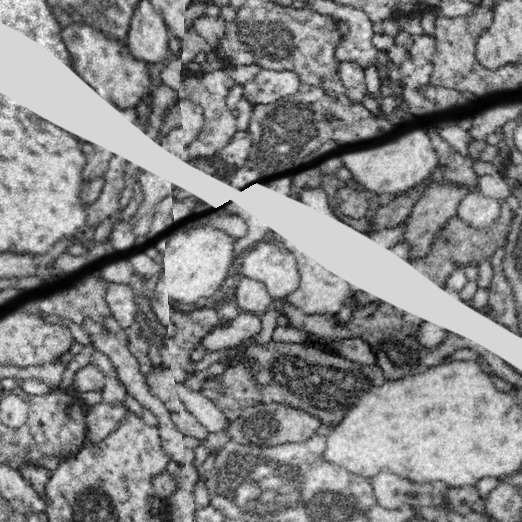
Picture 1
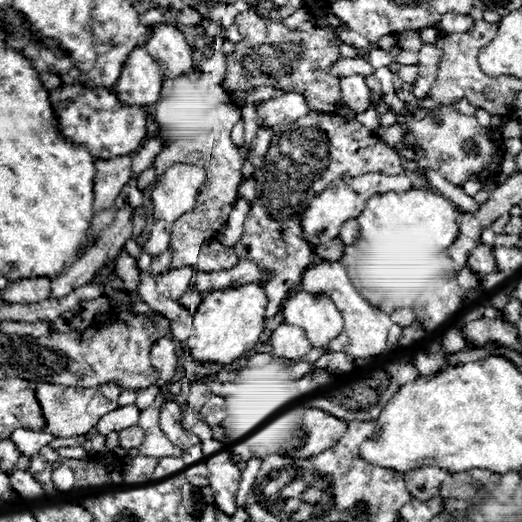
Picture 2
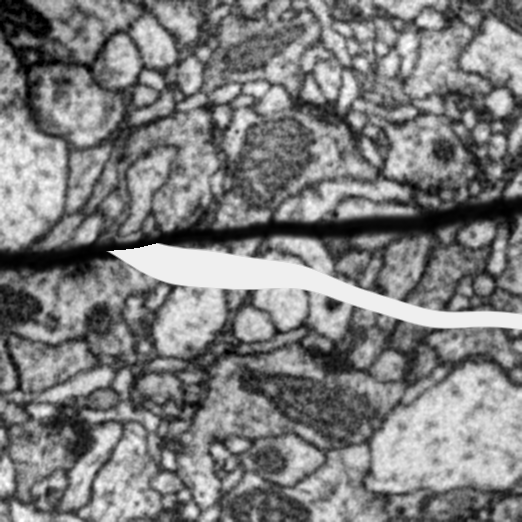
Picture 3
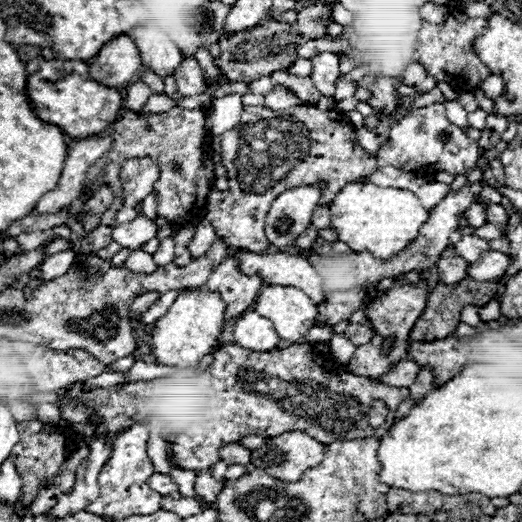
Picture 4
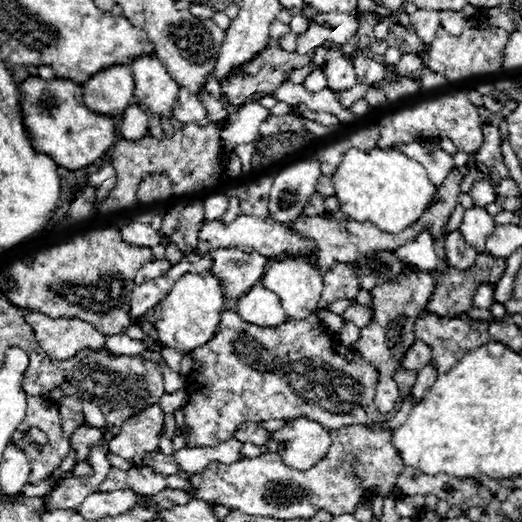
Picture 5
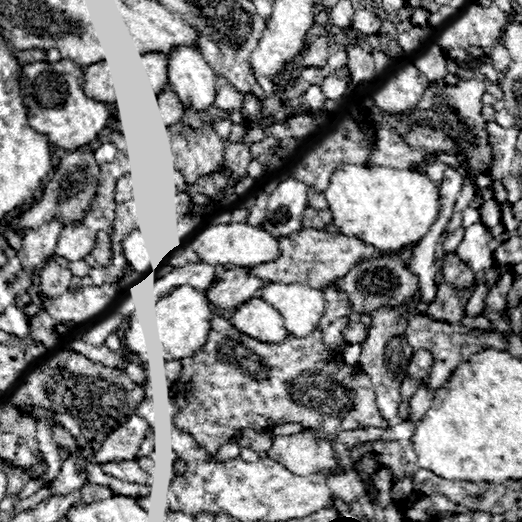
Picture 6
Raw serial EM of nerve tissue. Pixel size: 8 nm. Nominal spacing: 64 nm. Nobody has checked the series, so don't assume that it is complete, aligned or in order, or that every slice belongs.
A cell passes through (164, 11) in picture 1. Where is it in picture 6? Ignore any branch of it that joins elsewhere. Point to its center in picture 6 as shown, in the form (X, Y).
(192, 79)

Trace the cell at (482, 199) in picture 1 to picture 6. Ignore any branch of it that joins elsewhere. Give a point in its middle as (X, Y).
(517, 250)

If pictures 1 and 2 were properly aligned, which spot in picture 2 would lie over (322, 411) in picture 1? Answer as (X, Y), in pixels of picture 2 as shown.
(353, 411)

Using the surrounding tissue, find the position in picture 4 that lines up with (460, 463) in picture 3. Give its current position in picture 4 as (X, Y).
(462, 469)

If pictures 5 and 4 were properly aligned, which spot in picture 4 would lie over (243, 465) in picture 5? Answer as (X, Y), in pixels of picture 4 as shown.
(234, 480)

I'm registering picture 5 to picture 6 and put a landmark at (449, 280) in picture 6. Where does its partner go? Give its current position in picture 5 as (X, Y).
(455, 267)

